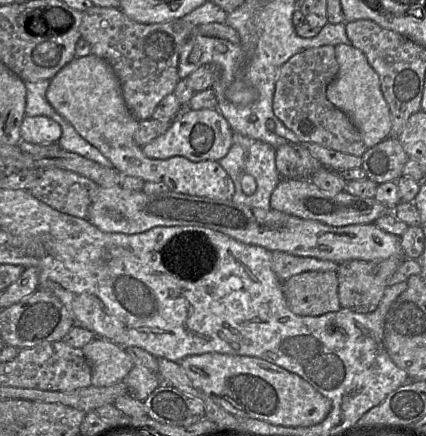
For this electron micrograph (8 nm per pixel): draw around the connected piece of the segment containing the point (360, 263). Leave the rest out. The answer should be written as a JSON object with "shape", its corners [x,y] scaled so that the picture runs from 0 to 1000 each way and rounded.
{"shape":[[[944,580],[904,596],[822,596],[796,603],[789,626],[800,706],[840,718],[880,713],[913,658],[913,638],[948,594]]]}

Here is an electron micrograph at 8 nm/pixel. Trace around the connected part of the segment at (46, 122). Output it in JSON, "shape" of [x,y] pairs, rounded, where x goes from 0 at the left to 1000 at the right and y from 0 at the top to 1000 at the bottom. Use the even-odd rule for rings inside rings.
{"shape":[[[59,266],[49,284],[52,323],[77,330],[134,328],[143,314],[143,289],[110,266]]]}

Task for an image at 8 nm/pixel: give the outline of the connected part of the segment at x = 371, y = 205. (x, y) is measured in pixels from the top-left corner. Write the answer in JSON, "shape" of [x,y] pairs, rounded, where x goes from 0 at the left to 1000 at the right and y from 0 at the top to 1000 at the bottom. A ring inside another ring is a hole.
{"shape":[[[662,411],[634,452],[634,479],[775,518],[878,511],[887,500],[920,491],[923,477],[878,454],[840,452],[812,438],[796,443],[756,438],[730,413]]]}

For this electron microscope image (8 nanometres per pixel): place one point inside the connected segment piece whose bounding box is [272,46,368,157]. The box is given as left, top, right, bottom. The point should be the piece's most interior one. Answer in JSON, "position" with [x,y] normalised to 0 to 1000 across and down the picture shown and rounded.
{"position":[702,232]}

